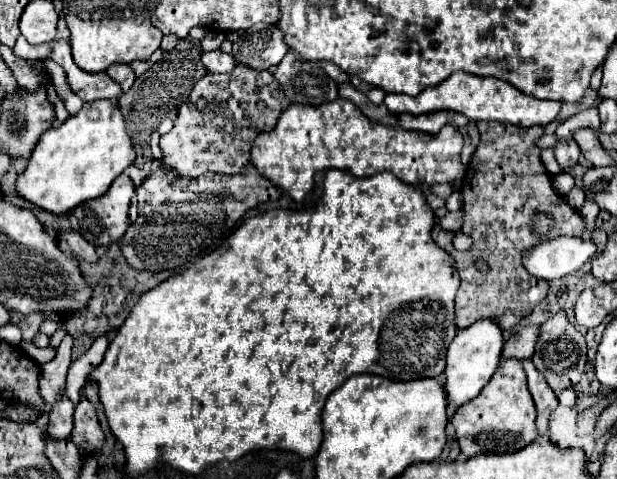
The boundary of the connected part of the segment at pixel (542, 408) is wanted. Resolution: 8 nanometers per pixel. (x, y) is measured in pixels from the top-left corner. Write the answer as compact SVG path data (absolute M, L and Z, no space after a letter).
M531 359L523 361L523 369L527 373L529 391L533 395L535 407L537 407L537 429L539 429L539 433L545 433L549 429L549 415L555 411L559 401L557 401L555 393L547 387L547 381L543 379L543 375L539 375L539 371L531 363Z

